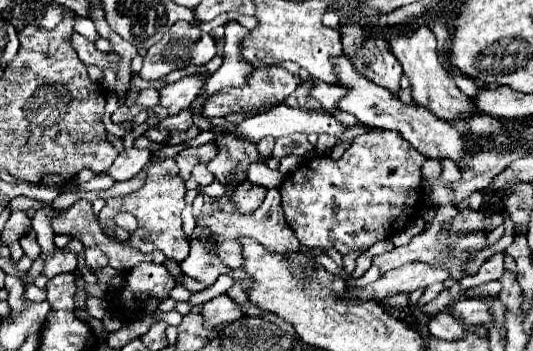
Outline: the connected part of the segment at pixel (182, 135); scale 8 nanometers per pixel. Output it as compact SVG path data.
M181 111L179 115L159 121L159 127L151 127L145 137L159 145L183 145L197 137L201 131L193 125L191 111Z

